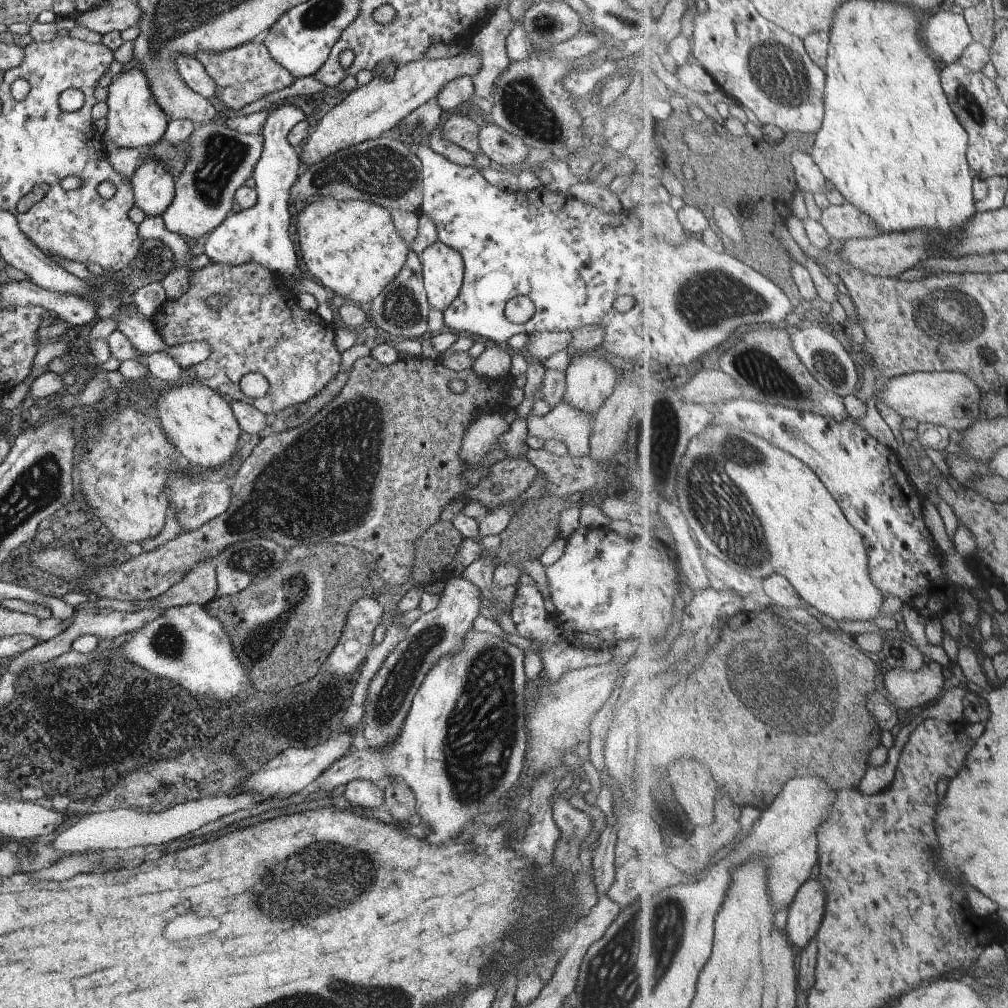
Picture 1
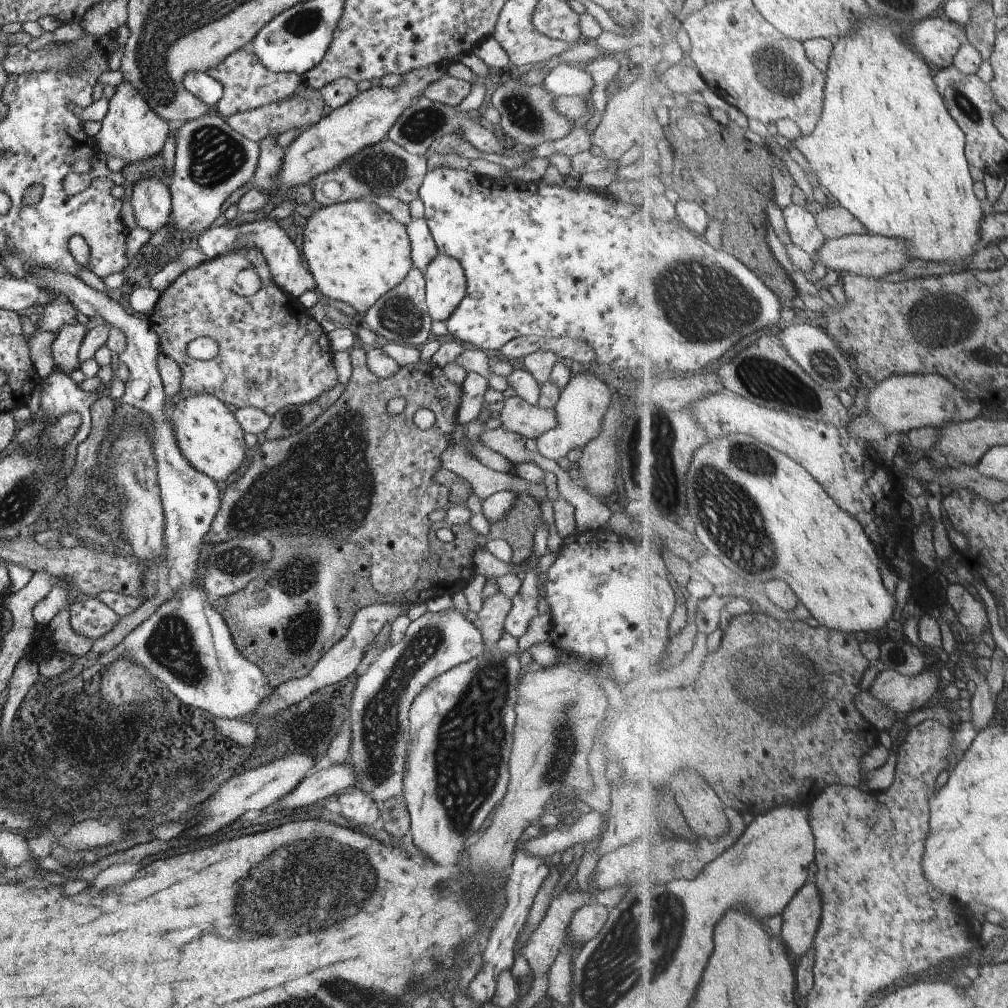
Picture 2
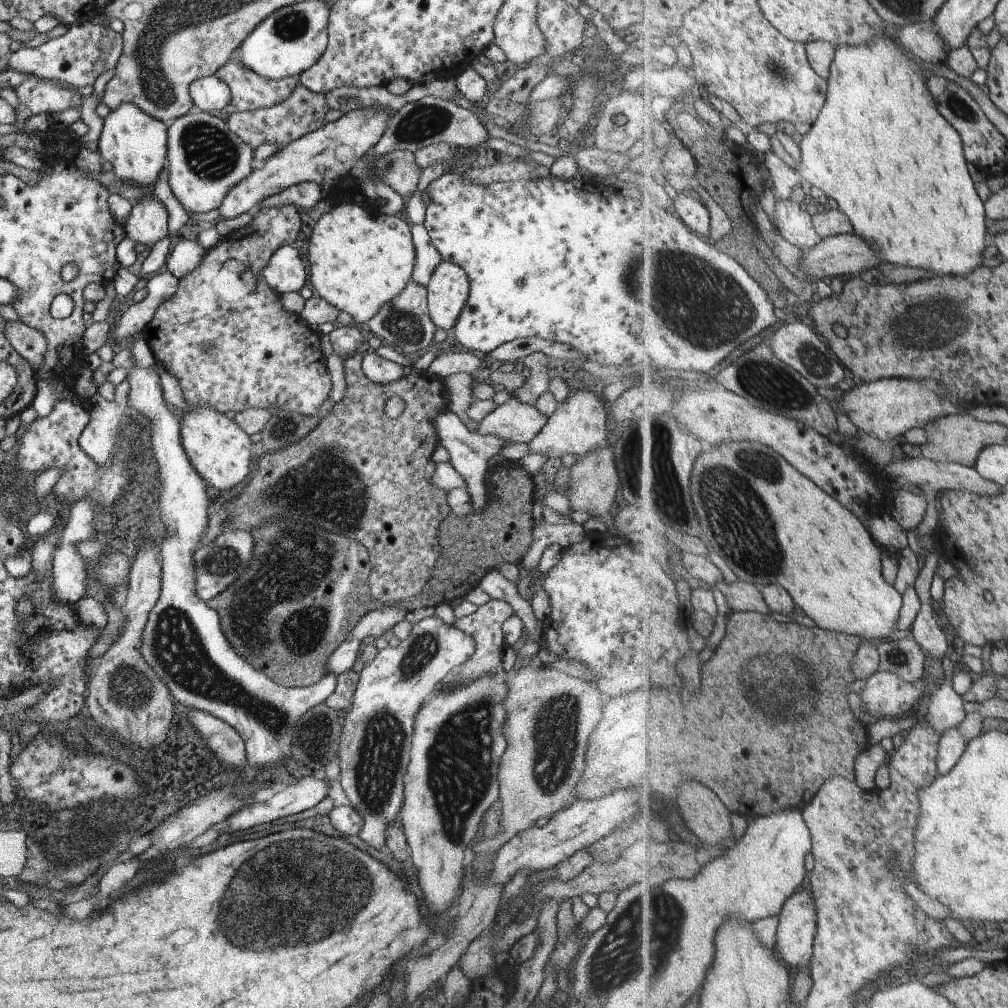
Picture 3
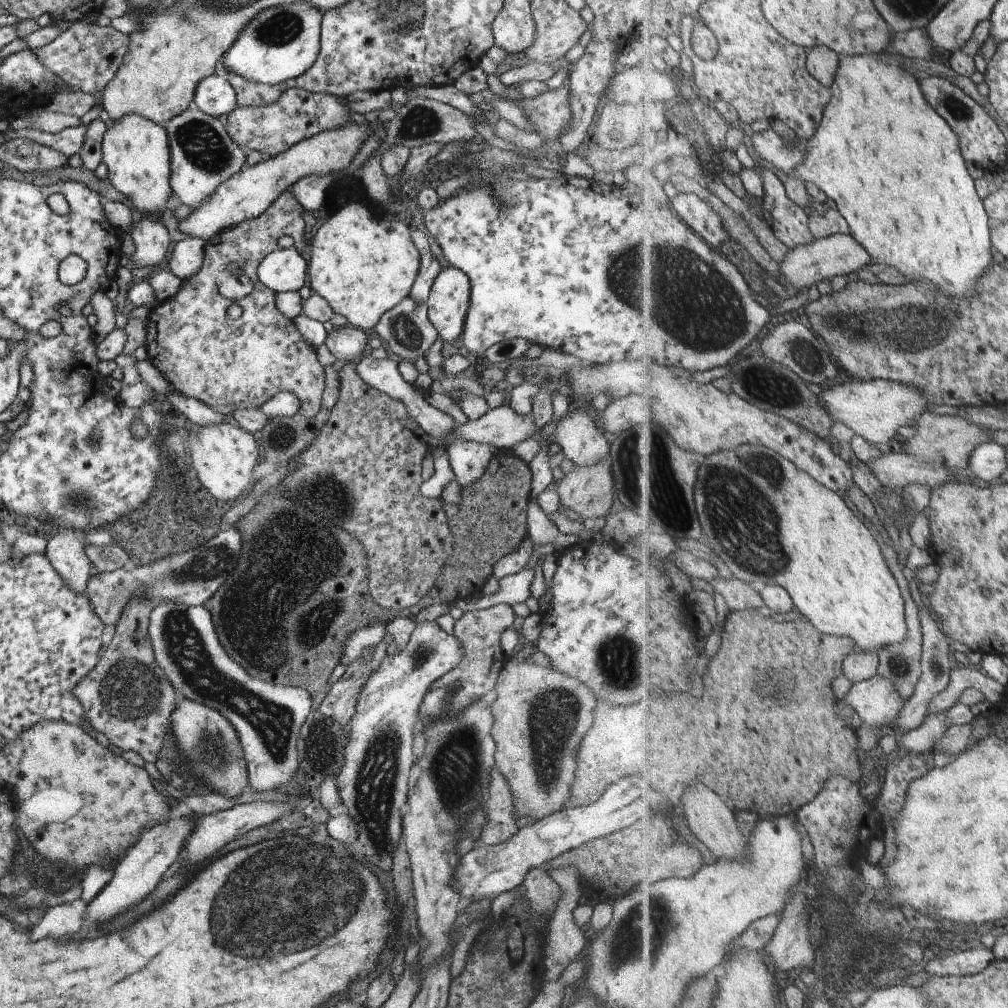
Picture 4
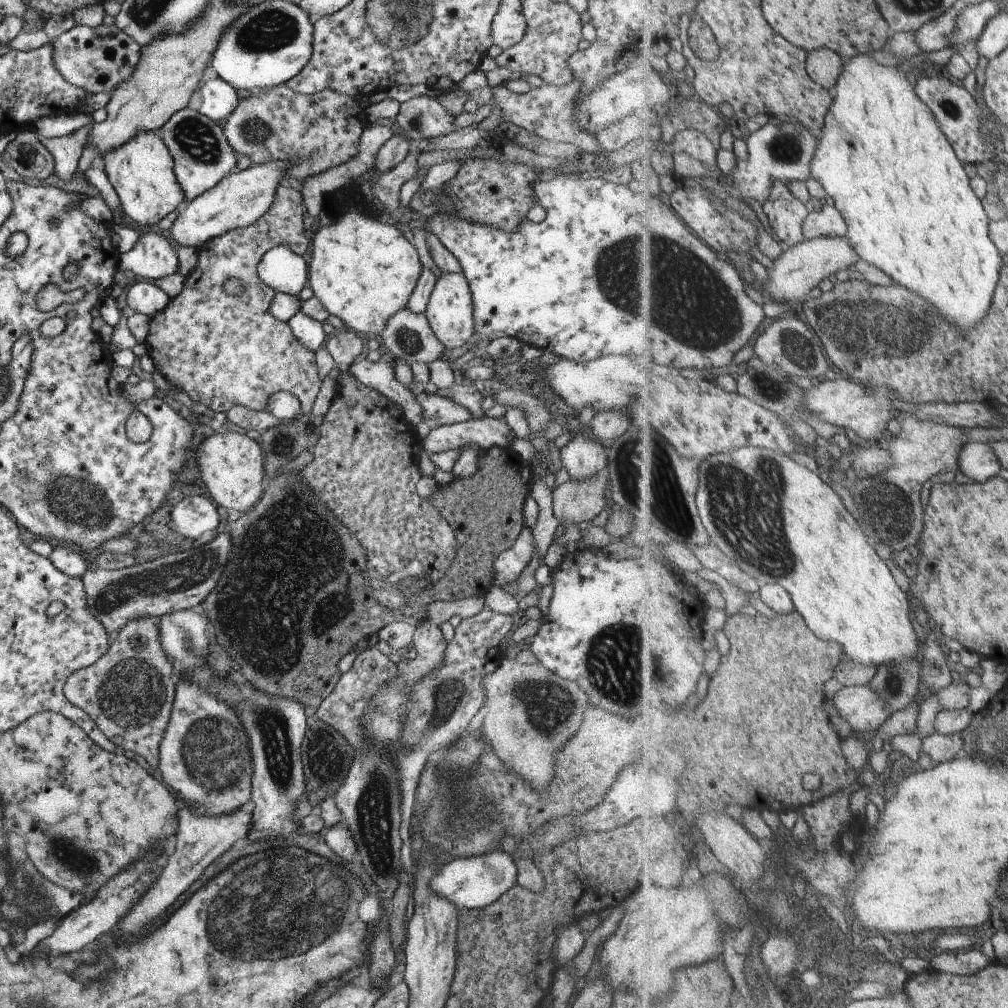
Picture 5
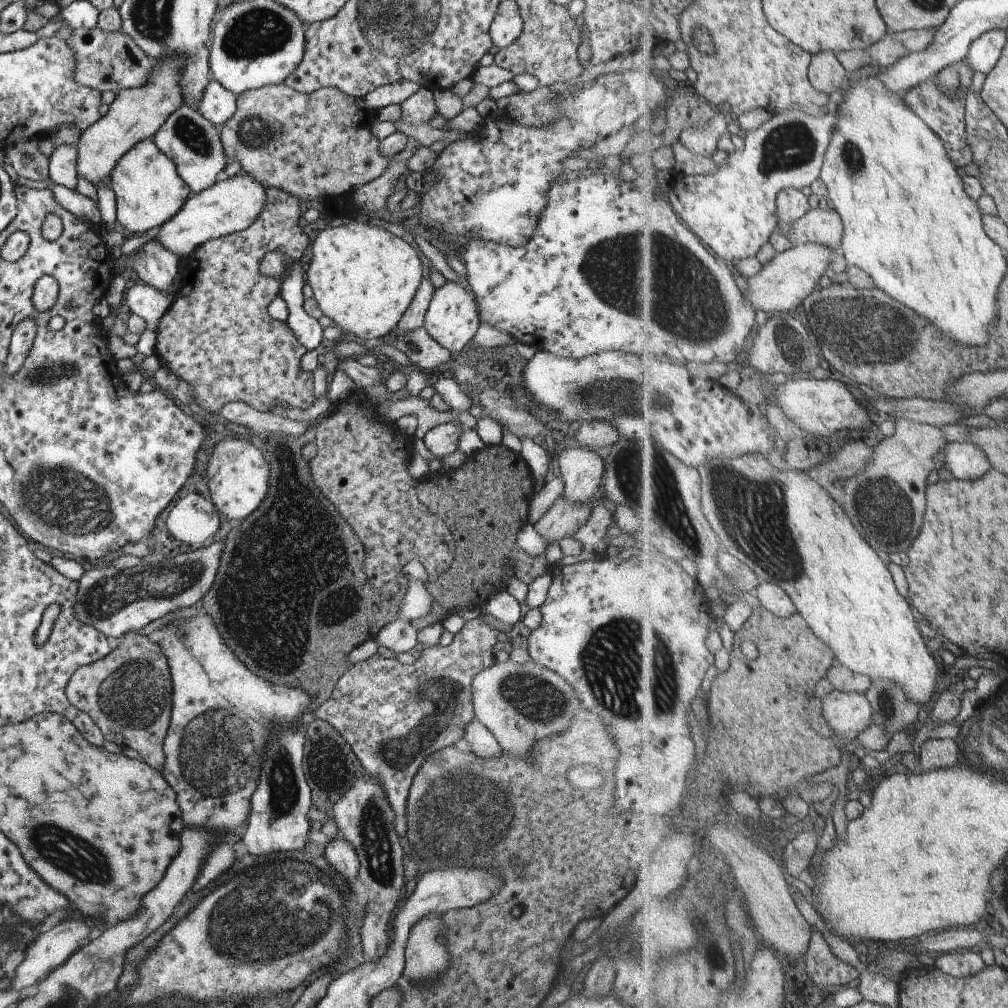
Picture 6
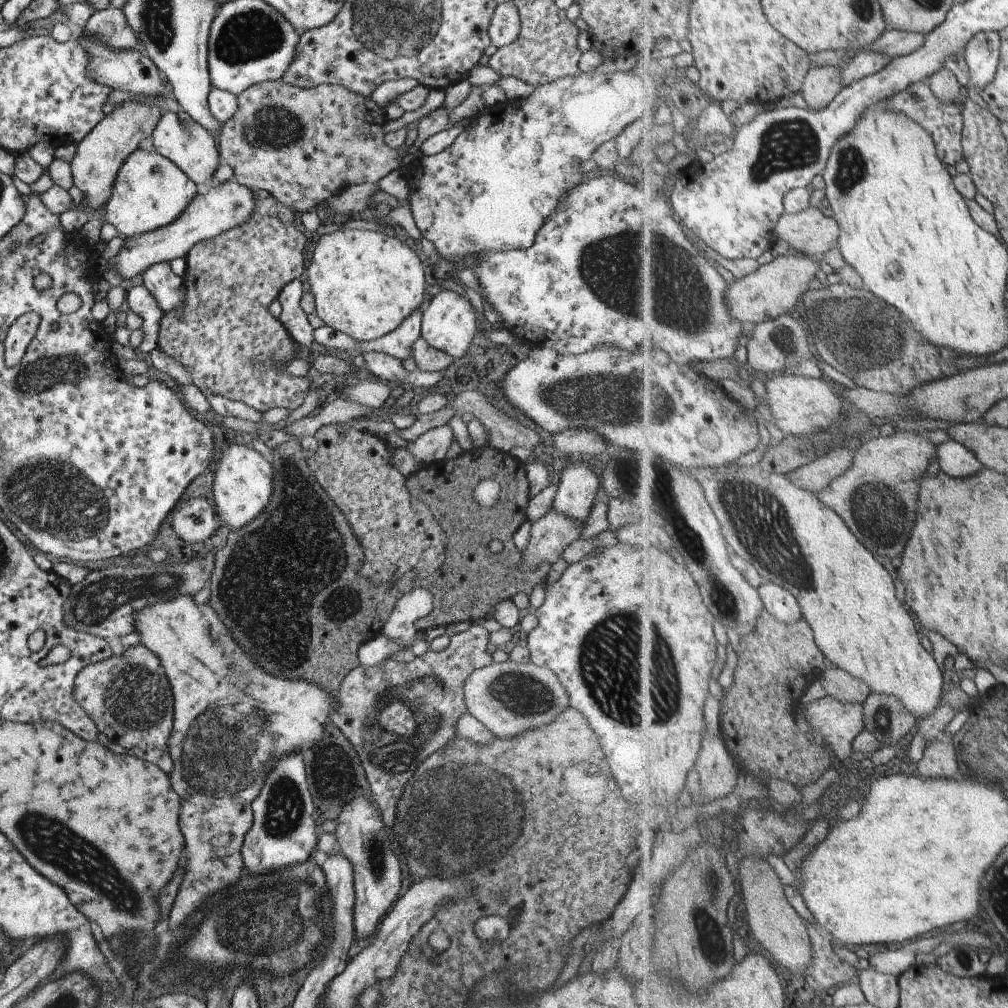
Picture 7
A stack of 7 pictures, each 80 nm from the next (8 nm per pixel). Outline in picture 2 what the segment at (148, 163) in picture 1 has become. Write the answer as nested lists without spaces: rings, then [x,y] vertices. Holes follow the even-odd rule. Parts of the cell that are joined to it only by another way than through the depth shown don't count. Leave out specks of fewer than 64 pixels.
[[[142,177],[132,186],[129,204],[137,227],[159,231],[171,210],[169,187],[162,180]]]

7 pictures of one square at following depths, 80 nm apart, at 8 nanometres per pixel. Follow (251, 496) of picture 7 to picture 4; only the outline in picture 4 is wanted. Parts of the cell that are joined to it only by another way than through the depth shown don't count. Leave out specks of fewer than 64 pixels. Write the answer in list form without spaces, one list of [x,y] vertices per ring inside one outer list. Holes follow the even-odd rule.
[[[227,423],[199,425],[195,431],[189,431],[187,442],[191,468],[195,470],[203,489],[215,500],[225,500],[229,504],[235,500],[252,481],[253,466],[257,462],[257,446],[251,433],[245,432],[237,424]]]

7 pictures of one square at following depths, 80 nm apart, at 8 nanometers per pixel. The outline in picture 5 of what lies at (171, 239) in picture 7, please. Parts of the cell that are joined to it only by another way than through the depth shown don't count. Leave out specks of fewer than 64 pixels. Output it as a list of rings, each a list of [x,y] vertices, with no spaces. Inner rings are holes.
[[[271,161],[250,165],[244,170],[233,170],[229,176],[223,177],[217,184],[214,184],[209,190],[190,200],[185,209],[180,208],[179,214],[175,218],[172,226],[169,228],[171,237],[177,245],[199,248],[208,240],[223,234],[231,229],[245,228],[253,224],[261,215],[264,215],[272,205],[276,188],[283,183],[283,178],[288,172],[287,161]]]

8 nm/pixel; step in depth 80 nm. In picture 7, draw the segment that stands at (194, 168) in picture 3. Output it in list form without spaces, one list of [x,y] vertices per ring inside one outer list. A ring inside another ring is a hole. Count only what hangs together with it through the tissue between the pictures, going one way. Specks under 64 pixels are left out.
[[[167,111],[159,117],[158,123],[150,135],[154,151],[173,162],[197,188],[207,189],[211,186],[213,173],[222,163],[215,135],[203,128],[196,120],[171,111]]]

